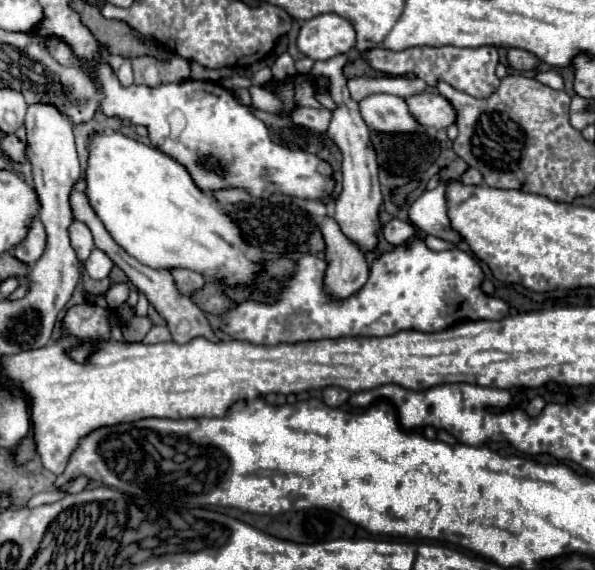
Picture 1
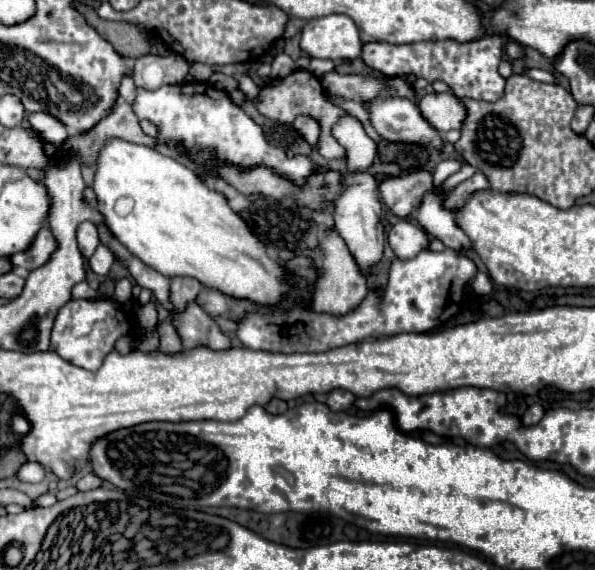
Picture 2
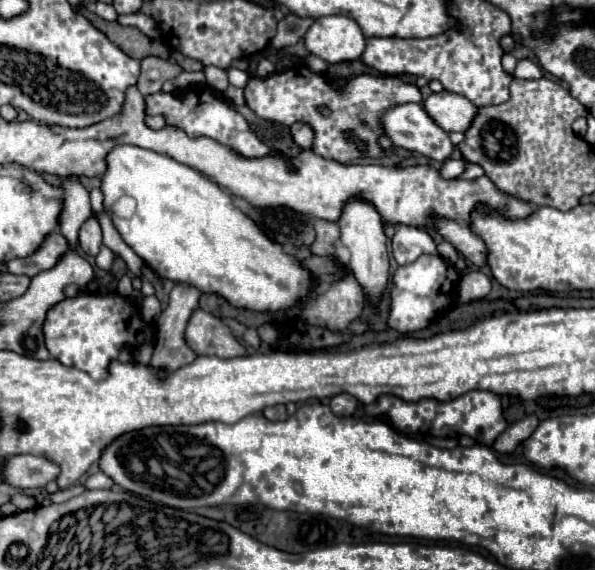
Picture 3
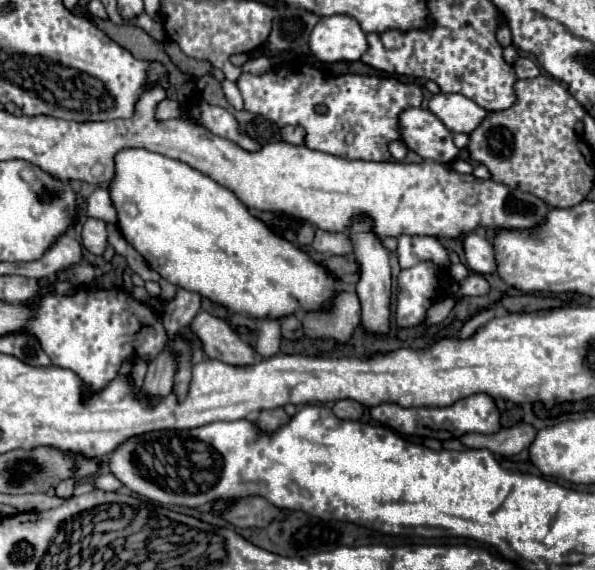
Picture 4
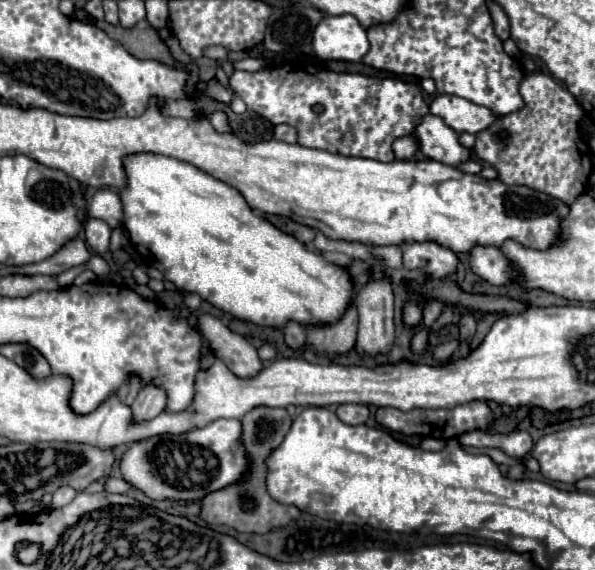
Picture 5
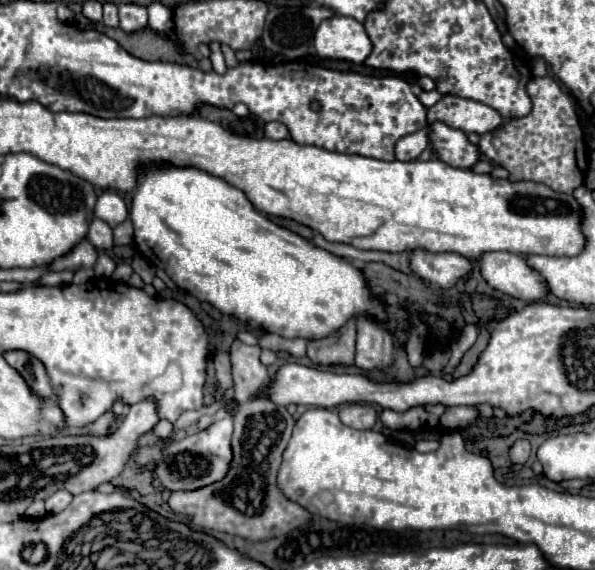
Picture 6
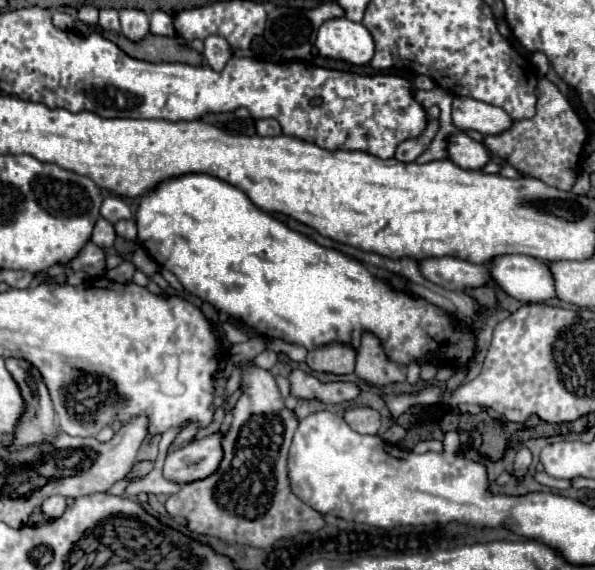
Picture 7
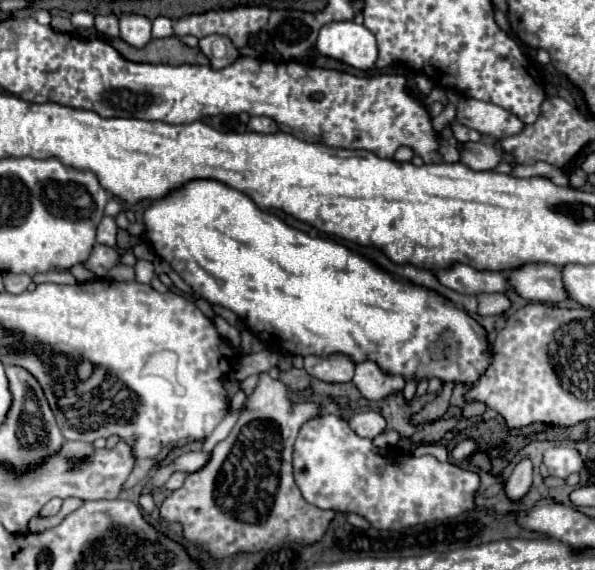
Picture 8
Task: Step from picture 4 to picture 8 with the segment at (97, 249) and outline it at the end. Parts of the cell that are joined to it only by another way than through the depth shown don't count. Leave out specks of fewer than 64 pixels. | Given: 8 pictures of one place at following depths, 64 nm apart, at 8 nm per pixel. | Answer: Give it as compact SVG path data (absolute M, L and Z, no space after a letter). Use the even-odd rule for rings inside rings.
M104 216L100 226L98 226L98 244L106 244L106 246L116 246L116 234L118 234L118 226L116 220L112 216Z

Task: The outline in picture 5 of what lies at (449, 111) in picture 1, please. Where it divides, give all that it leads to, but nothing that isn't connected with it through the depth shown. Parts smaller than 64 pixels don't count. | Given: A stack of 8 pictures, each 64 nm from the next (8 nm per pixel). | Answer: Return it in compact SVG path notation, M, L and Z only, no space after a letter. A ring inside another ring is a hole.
M436 96L436 100L430 104L430 114L440 116L452 130L456 132L470 132L478 134L488 124L494 124L496 116L490 108L478 106L466 98L460 96Z

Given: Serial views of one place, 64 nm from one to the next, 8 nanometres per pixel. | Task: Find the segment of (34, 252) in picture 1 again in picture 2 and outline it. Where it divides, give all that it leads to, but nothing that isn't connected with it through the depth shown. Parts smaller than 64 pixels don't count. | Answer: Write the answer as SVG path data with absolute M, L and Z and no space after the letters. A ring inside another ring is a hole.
M42 228L34 240L34 244L26 250L26 252L18 252L14 254L10 260L12 260L12 268L24 268L28 272L44 266L52 252L56 250L56 238L52 236L52 230L50 228Z

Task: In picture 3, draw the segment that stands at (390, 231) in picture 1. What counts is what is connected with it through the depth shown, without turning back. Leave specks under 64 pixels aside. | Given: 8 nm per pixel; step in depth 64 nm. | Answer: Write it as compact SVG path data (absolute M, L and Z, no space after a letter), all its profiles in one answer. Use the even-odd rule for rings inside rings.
M398 226L392 238L394 258L400 266L416 262L422 254L438 254L436 242L426 230L412 228L412 226Z

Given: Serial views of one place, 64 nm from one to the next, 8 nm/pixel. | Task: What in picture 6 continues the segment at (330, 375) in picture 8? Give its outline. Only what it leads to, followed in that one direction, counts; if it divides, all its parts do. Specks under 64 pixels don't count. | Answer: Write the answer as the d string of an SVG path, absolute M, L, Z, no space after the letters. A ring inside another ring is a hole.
M350 320L344 328L328 338L308 342L308 358L316 366L352 366L356 350L356 322Z

